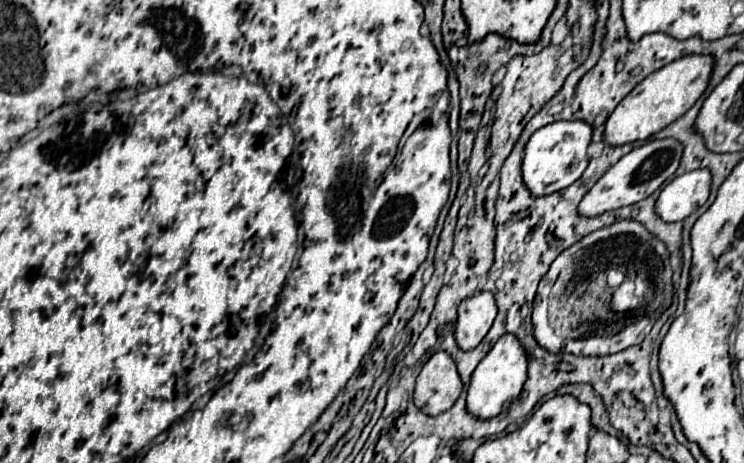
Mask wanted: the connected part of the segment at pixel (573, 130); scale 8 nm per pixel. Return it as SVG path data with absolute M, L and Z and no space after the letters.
M553 121L537 129L527 141L523 151L521 171L523 171L523 183L529 189L529 193L533 197L543 197L575 183L587 169L589 143L591 143L591 127L585 121Z

